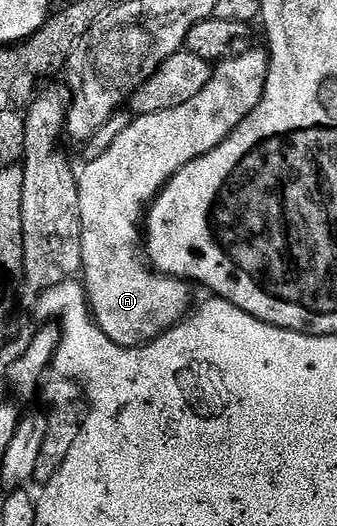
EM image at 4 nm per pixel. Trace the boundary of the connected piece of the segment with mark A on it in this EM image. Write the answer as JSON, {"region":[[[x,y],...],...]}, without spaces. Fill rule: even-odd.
{"region":[[[229,58],[229,65],[225,65],[222,61],[216,62],[209,77],[209,86],[211,86],[211,91],[215,91],[219,97],[231,95],[231,103],[194,103],[194,101],[185,101],[185,105],[177,105],[177,109],[167,109],[162,110],[161,113],[145,114],[132,118],[118,134],[117,139],[113,141],[109,149],[106,149],[105,153],[102,153],[96,160],[84,162],[82,164],[83,172],[82,169],[78,172],[77,176],[81,197],[81,253],[83,254],[81,279],[84,284],[84,294],[87,297],[88,306],[91,308],[93,321],[119,347],[140,347],[159,338],[164,331],[171,330],[171,328],[180,322],[190,310],[188,307],[191,303],[192,286],[186,280],[173,278],[172,275],[161,275],[159,272],[154,271],[149,266],[148,260],[144,258],[145,251],[141,246],[141,224],[144,222],[145,212],[155,202],[155,198],[159,196],[165,184],[178,171],[185,169],[185,165],[189,165],[197,157],[209,153],[213,149],[217,149],[217,145],[221,145],[221,141],[228,139],[233,133],[233,129],[237,129],[241,125],[241,121],[245,121],[245,117],[249,117],[249,113],[253,113],[253,109],[261,101],[261,97],[255,97],[255,95],[257,93],[263,93],[263,91],[262,89],[255,89],[255,87],[247,87],[247,83],[253,83],[253,77],[251,75],[247,77],[247,71],[243,69],[241,61],[237,61],[237,65],[231,65],[231,58]]]}

